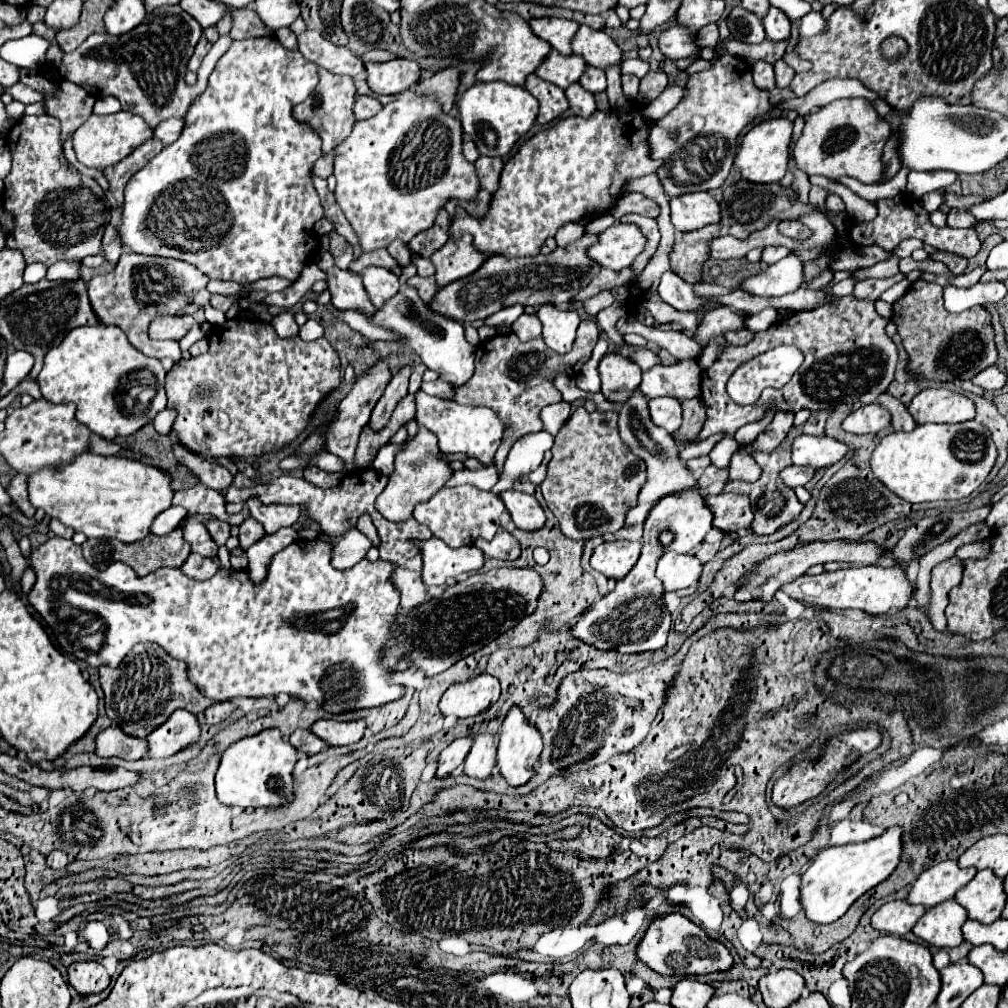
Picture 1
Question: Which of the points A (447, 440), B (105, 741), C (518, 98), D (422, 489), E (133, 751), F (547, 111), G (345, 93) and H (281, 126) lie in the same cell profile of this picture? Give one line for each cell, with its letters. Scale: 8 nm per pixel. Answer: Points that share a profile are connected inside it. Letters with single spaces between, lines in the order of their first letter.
A
B E
C
D
F
G
H

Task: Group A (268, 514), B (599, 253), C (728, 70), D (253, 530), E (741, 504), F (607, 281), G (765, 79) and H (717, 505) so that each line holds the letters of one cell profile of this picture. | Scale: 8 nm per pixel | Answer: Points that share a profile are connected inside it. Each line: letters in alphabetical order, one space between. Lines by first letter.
A
B
C
D
E H
F
G

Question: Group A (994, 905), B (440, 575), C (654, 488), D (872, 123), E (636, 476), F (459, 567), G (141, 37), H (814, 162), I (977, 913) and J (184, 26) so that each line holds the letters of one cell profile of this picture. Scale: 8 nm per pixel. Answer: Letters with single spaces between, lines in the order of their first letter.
A I
B F
C
D H
E
G J

